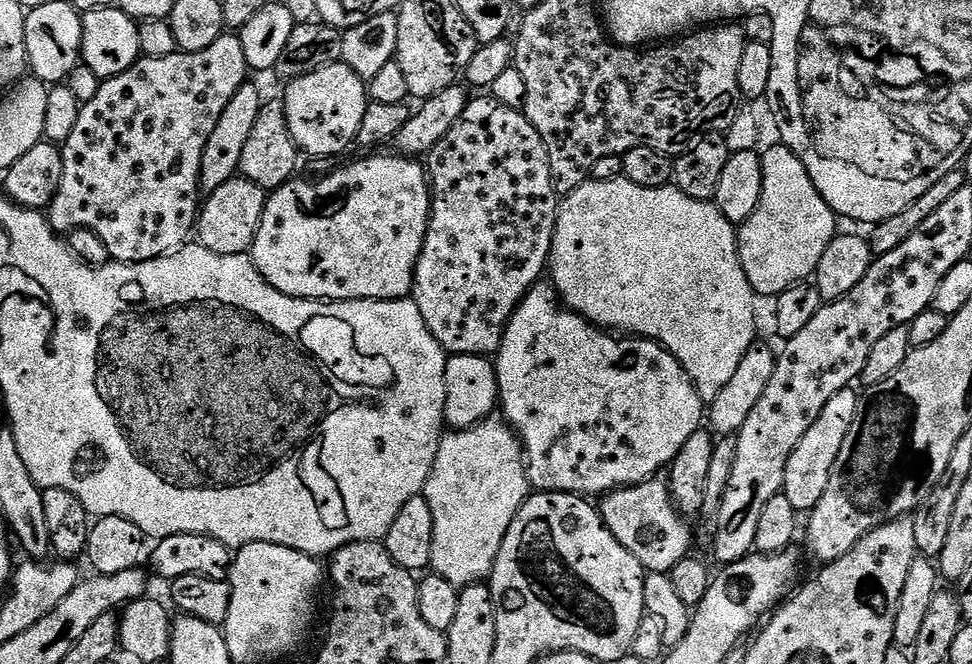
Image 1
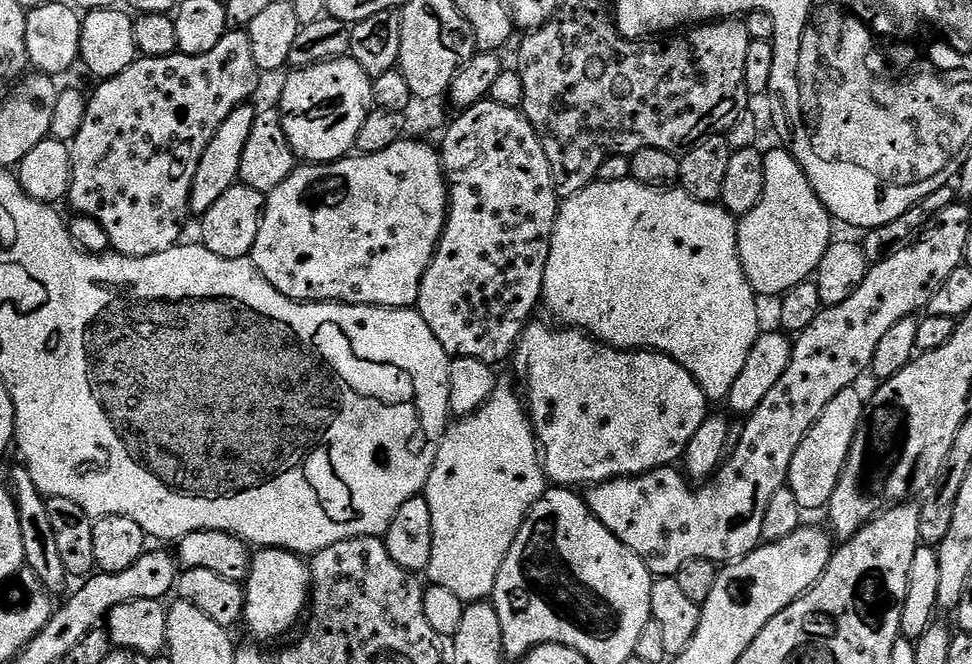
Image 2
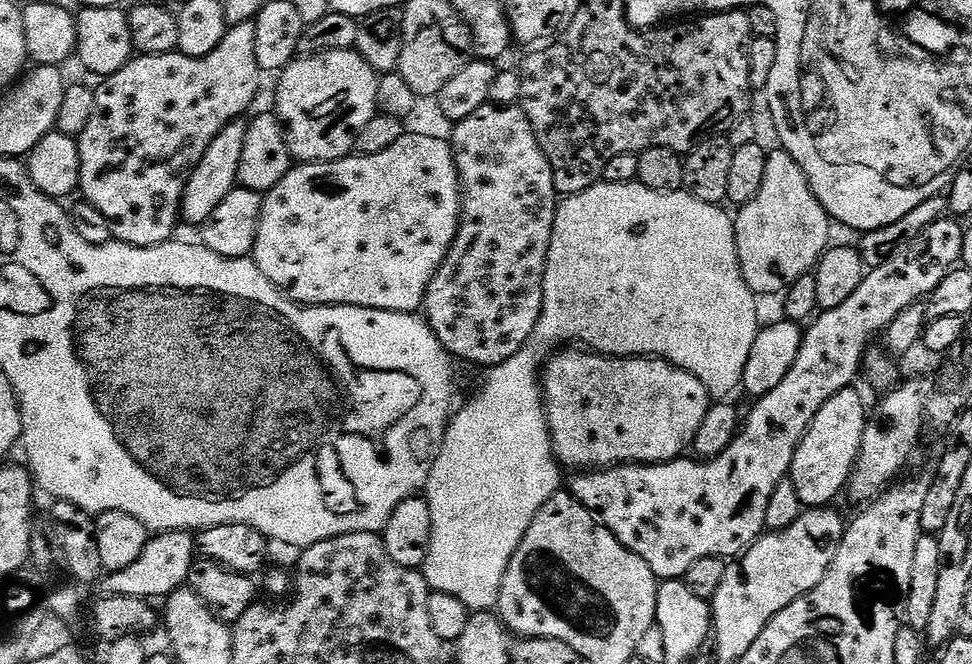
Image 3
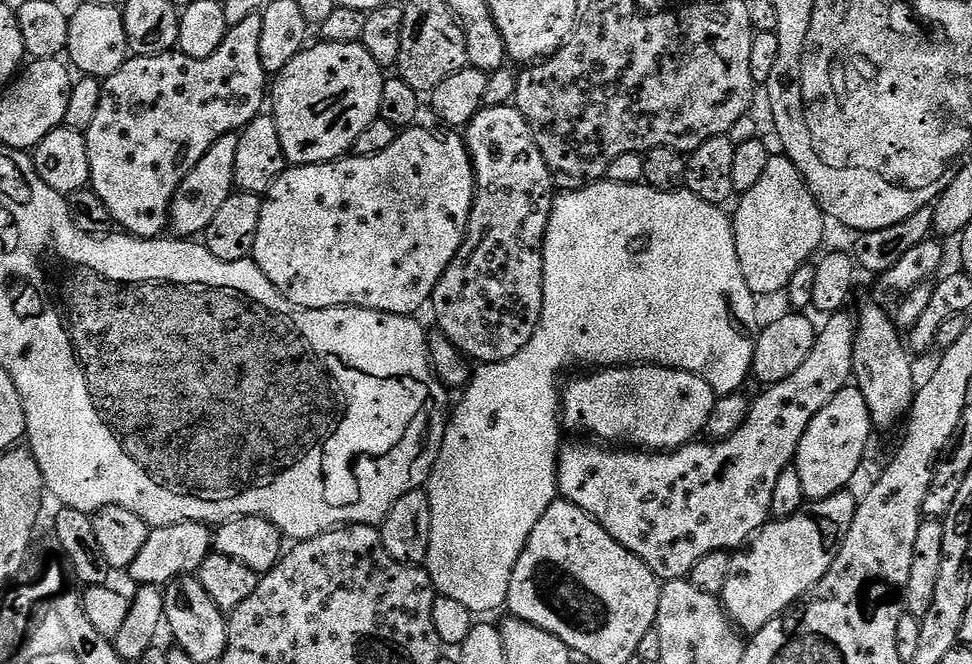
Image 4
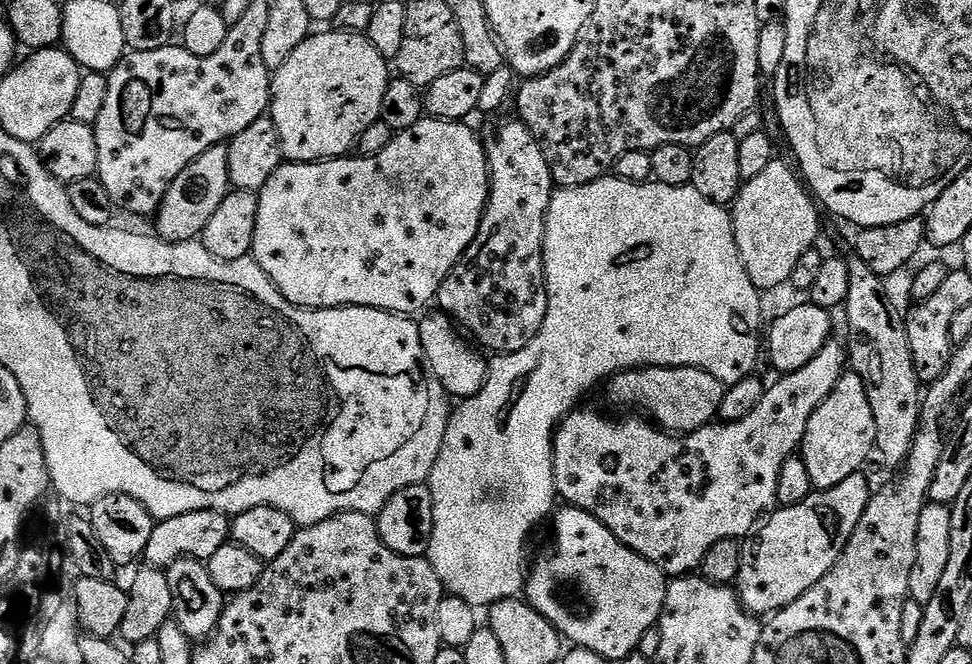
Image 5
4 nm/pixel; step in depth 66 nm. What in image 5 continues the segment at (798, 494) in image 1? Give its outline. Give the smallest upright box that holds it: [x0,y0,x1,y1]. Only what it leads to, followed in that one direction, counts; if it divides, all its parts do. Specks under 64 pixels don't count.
[802,371,875,489]

